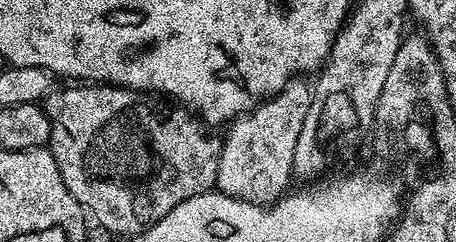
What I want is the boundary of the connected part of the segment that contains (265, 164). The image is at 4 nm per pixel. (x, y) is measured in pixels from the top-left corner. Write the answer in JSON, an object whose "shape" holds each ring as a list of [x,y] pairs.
{"shape":[[[292,80],[287,87],[280,90],[274,98],[255,107],[249,114],[242,115],[230,123],[231,131],[227,139],[222,139],[219,152],[219,167],[215,177],[218,193],[228,194],[234,198],[244,198],[247,202],[270,204],[278,202],[288,193],[290,182],[293,182],[293,148],[297,148],[297,136],[301,136],[301,124],[305,124],[305,112],[309,112],[309,104],[313,93],[312,87],[303,80]]]}

